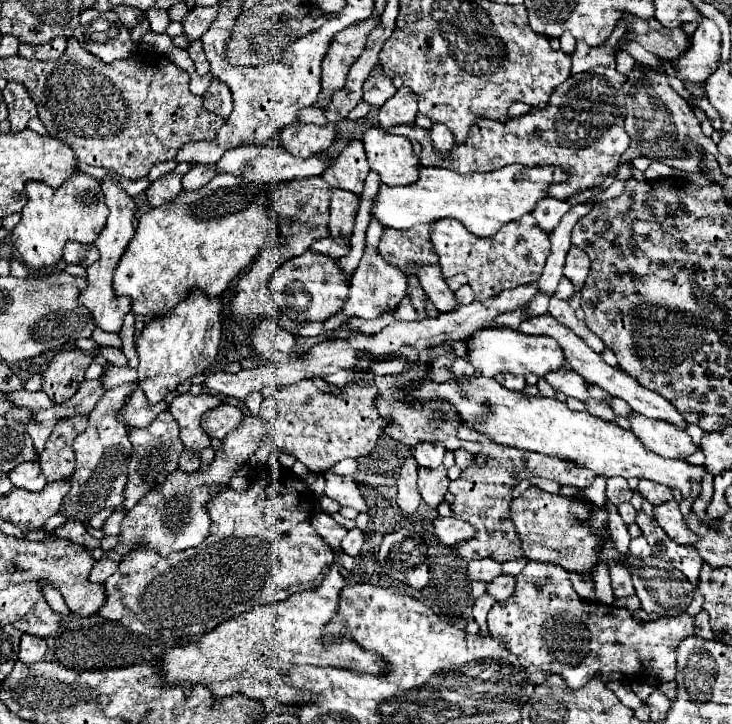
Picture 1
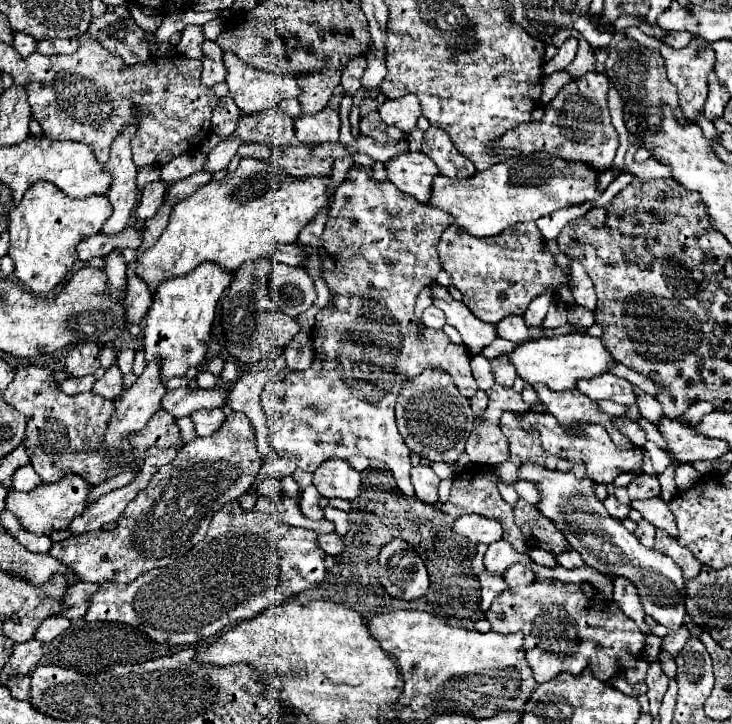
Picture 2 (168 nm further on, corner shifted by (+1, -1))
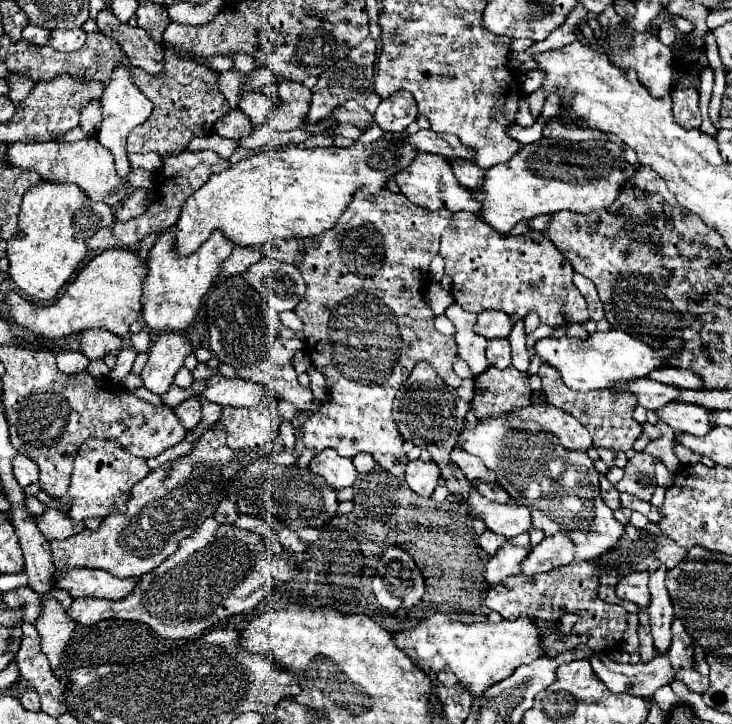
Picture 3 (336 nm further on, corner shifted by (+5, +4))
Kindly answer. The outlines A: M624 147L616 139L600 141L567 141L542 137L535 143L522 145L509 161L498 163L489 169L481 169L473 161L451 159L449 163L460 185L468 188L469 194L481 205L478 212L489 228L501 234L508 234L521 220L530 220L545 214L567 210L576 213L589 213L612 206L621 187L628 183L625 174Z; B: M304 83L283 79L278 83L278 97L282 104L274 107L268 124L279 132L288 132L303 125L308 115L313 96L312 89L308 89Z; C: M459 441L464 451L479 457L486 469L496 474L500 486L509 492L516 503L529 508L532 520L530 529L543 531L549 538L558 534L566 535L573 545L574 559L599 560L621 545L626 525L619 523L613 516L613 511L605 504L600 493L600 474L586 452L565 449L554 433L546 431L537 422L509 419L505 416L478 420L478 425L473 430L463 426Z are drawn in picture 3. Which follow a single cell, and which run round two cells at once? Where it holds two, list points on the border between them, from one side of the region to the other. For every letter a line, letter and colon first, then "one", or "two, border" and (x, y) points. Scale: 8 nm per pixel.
A: two, border (485, 170), (481, 185), (468, 188)
B: one
C: one

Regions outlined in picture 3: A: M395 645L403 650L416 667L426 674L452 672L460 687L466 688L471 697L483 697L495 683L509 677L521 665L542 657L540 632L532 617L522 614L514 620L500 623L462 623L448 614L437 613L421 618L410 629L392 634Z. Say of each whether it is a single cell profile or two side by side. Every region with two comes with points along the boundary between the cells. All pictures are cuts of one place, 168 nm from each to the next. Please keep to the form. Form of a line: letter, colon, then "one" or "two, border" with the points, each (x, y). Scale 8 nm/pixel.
A: one

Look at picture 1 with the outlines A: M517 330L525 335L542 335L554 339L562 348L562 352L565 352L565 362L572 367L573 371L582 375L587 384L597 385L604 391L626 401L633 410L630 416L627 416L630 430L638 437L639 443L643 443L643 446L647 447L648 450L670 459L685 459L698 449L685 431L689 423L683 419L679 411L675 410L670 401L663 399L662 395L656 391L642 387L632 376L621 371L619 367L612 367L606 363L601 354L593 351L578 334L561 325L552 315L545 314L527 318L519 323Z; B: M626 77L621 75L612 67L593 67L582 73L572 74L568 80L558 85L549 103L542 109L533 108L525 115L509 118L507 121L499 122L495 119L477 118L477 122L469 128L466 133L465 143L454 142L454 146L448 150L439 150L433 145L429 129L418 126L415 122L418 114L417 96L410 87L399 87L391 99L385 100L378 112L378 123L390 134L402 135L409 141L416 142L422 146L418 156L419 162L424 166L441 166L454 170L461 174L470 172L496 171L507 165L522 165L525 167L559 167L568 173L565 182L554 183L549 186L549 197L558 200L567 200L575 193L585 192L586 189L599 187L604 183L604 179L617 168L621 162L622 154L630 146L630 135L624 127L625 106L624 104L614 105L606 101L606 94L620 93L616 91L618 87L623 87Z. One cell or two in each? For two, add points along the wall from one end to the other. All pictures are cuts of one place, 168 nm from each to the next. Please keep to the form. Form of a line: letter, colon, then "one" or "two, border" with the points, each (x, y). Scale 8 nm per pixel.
A: two, border (633, 412), (641, 413), (647, 417), (666, 420), (685, 429)
B: two, border (415, 122), (397, 124), (386, 129)

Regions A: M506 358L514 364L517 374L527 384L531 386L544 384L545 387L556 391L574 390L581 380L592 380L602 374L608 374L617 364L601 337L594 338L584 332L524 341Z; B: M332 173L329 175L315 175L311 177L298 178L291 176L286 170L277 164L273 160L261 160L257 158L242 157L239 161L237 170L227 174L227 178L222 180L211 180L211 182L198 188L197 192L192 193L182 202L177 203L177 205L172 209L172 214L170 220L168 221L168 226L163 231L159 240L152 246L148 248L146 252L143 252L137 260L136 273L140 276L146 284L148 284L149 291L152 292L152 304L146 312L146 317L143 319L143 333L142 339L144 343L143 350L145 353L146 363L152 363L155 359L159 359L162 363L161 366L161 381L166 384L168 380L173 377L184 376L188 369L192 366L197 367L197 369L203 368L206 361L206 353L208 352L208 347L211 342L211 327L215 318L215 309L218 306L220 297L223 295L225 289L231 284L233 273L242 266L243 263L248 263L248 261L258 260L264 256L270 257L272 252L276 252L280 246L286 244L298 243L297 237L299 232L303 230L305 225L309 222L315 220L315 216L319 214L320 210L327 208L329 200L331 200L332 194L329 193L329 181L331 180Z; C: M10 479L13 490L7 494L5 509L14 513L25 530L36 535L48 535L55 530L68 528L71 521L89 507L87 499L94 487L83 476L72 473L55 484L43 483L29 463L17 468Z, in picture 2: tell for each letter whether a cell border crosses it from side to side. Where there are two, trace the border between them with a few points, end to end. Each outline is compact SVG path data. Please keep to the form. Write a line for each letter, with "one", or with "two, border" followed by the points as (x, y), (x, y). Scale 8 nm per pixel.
A: one
B: two, border (233, 272), (213, 261), (201, 262), (183, 275), (163, 280), (153, 293)
C: two, border (42, 483), (29, 491), (13, 490)

